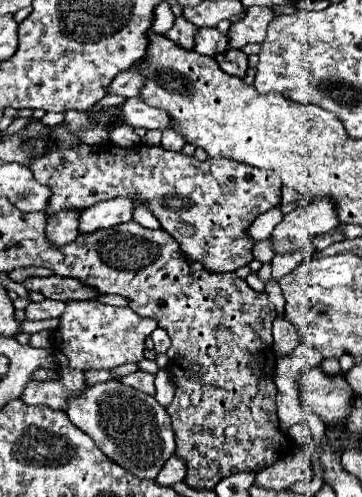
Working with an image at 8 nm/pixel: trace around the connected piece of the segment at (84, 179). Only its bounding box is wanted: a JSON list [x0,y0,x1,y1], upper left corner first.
[28,144,282,272]

